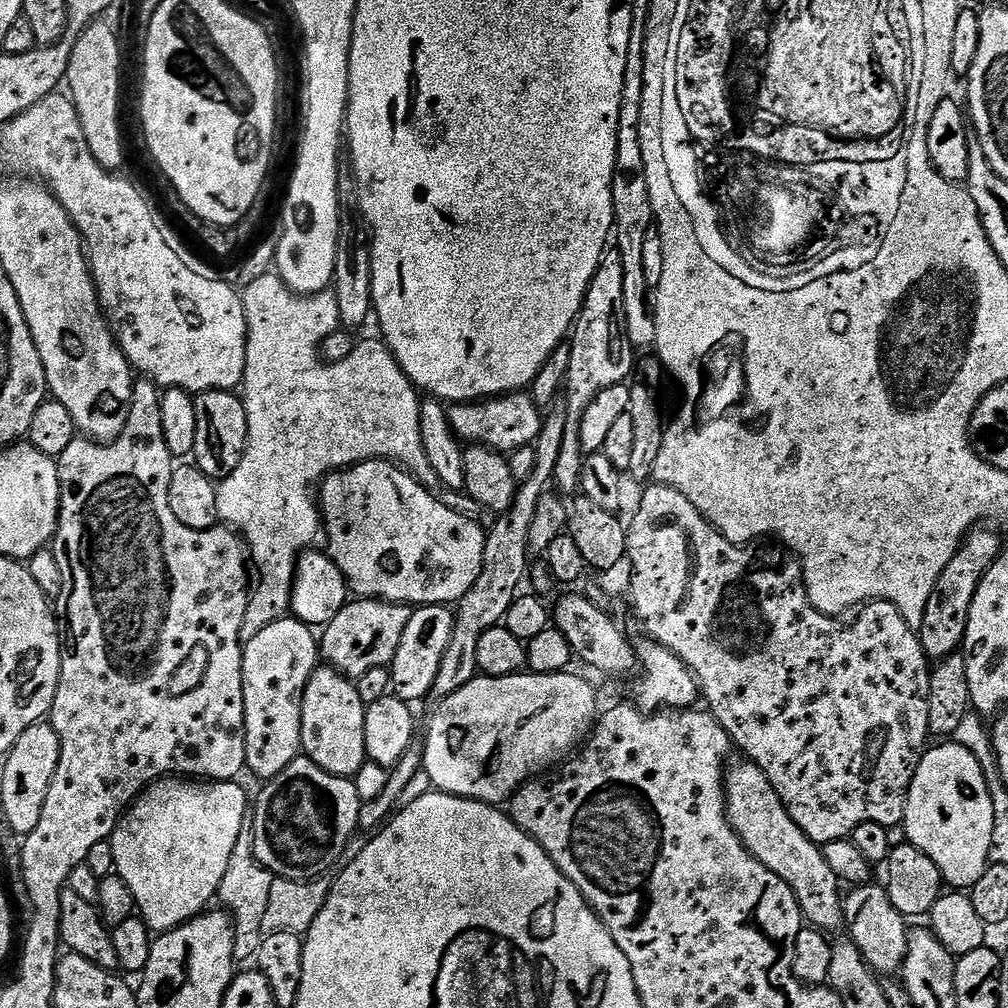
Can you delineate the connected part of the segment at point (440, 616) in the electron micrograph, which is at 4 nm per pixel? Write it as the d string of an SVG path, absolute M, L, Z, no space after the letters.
M425 604L413 611L410 622L406 622L406 634L402 634L402 642L398 642L398 650L390 665L391 695L417 702L431 693L438 666L442 666L442 654L446 654L446 646L450 646L455 621L453 609L442 604Z

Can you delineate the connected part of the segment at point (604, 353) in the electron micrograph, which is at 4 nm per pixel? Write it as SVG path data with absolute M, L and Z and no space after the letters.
M615 250L605 251L600 259L598 270L584 296L584 305L576 315L576 323L570 333L570 366L566 381L566 403L568 421L566 422L566 438L562 438L562 454L558 454L558 466L554 484L561 493L575 493L581 487L585 452L580 441L580 420L584 412L602 394L602 390L610 390L610 386L625 383L634 372L634 349L624 325L624 307L622 306L623 271L622 258Z

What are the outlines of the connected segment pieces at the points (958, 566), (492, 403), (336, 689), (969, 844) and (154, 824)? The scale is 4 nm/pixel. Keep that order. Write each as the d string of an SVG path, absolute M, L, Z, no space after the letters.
M991 527L973 528L965 536L958 554L950 558L950 566L942 570L942 578L934 582L934 594L930 594L930 602L926 602L926 614L922 618L922 626L918 629L920 641L929 661L945 660L947 656L957 655L961 651L974 594L986 570L990 570L992 563L1000 557L1002 547L1000 536L988 528Z
M523 391L494 396L479 402L456 402L448 408L453 432L464 442L475 442L493 448L501 454L510 454L527 444L535 445L542 423L541 409L531 395Z
M318 666L304 688L302 698L303 755L309 756L322 770L335 776L354 778L367 757L364 733L366 705L359 697L357 685L337 668Z
M940 742L937 744L940 744L937 748L929 747L925 751L918 770L914 774L914 782L908 791L902 831L908 835L905 836L907 843L913 844L918 850L922 850L922 854L926 854L926 858L930 858L930 862L934 862L934 866L938 866L940 877L944 879L945 885L949 889L971 890L974 882L978 882L978 878L982 878L982 874L987 870L990 863L988 855L990 854L990 838L994 838L994 802L990 802L990 790L986 790L986 778L982 778L982 766L978 766L978 758L974 758L974 754L970 754L970 750L966 750L954 742Z
M165 778L156 780L148 785L135 800L132 801L131 808L125 811L121 816L119 824L116 825L116 831L110 837L110 843L114 850L114 862L116 863L115 875L122 878L122 882L126 882L126 886L130 886L130 894L136 900L136 906L139 915L145 924L153 933L169 932L172 928L176 928L179 924L192 920L201 912L209 907L211 900L217 899L220 887L222 886L222 878L226 878L226 866L230 866L230 854L234 854L234 846L238 842L238 834L242 834L242 818L250 810L250 796L244 793L244 788L240 782L231 780L221 780L219 782L205 782L199 778Z

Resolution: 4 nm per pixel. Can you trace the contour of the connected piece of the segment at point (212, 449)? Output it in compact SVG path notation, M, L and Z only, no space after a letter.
M215 388L196 396L194 414L198 418L198 435L194 438L192 456L197 468L201 468L213 482L225 480L242 462L242 454L248 441L248 415L243 399L235 391L224 392Z

